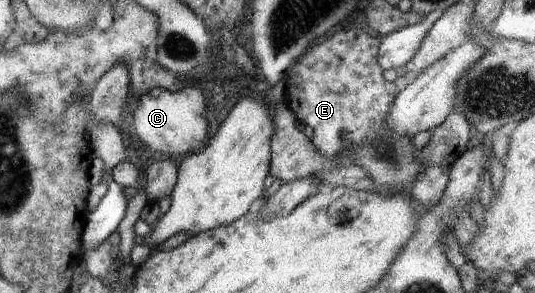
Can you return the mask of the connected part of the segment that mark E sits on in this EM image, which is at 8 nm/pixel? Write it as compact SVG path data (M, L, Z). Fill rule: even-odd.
M352 29L346 34L336 32L330 38L316 42L314 46L309 46L285 72L290 75L290 78L286 82L289 91L284 101L295 116L297 125L312 128L311 142L320 154L330 158L348 159L355 165L365 168L375 186L388 186L388 188L402 186L401 190L393 192L406 191L409 193L413 180L427 165L417 160L421 149L415 150L411 146L410 143L414 137L399 135L385 124L388 111L400 91L394 84L384 81L383 70L380 68L379 62L376 62L378 47L378 38L370 38L368 34ZM405 184L409 184L410 188L404 189Z

